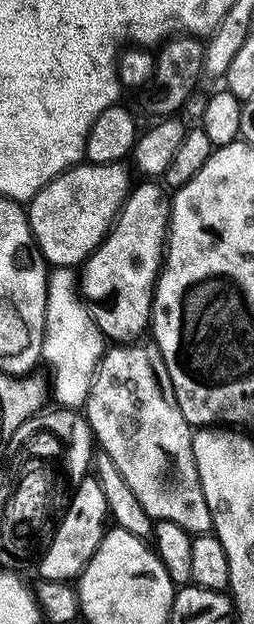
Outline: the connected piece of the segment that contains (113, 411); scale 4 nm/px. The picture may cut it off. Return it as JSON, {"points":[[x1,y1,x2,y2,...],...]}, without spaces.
{"points":[[153,343,114,345,99,363,98,371,92,383,91,393,85,402,84,416,94,433,97,448,101,452,106,453,108,459,112,459,112,463,116,463,116,468,120,470,120,475,124,475,124,480,128,483,128,487,132,487,136,499,140,499,140,504,143,505,144,511,148,511,148,515,155,523,160,521,176,523,176,527,184,527,184,531,188,531,192,535,206,535,213,530,214,520,212,519,212,511,208,511,208,503,204,499,204,491,200,483,200,467,196,467,196,451,194,450,195,430,188,423,188,419,184,419,184,411,180,411,180,403,176,399,176,387,172,387,172,375,168,375,168,363,164,363,164,355,158,345]]}

